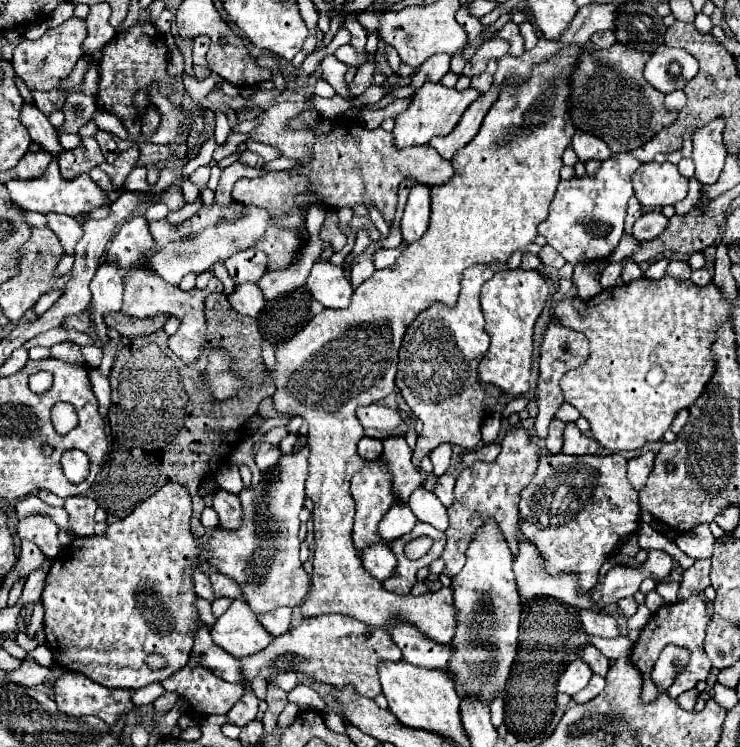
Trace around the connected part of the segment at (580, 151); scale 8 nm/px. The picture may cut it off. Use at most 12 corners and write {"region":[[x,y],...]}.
{"region":[[574,134],[580,162],[608,160],[610,148],[596,136]]}

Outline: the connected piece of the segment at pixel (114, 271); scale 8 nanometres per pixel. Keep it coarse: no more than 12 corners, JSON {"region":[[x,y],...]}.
{"region":[[104,262],[90,282],[88,314],[104,348],[104,318],[122,306],[122,272]]}

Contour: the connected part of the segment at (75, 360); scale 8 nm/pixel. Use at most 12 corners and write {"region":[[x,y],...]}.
{"region":[[74,342],[54,344],[50,356],[70,364],[88,362],[82,356],[82,348]]}

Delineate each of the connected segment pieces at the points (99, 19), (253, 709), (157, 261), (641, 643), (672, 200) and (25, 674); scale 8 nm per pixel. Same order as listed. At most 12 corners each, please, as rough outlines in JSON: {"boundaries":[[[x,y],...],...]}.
{"boundaries":[[[96,4],[86,18],[82,50],[102,50],[116,34],[110,4]],[[244,694],[226,714],[230,724],[246,726],[258,714],[258,698]],[[200,208],[180,228],[152,222],[152,270],[178,284],[252,248],[268,212]],[[702,594],[660,606],[632,646],[642,702],[654,702],[652,666],[664,646],[690,654],[670,696],[706,680],[710,614]],[[646,162],[634,172],[640,204],[662,208],[688,194],[678,166]],[[24,658],[6,680],[22,686],[44,684],[50,668]]]}

